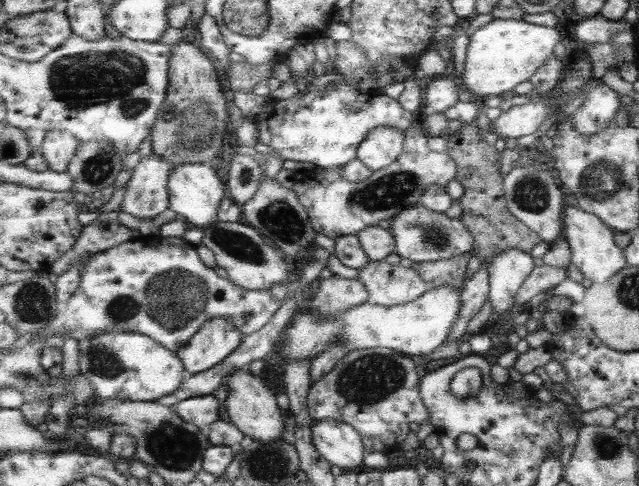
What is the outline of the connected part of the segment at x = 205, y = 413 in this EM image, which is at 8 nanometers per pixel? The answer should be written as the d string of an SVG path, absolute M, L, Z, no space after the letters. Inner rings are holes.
M212 392L178 402L174 408L179 416L199 427L206 435L210 425L225 417L223 404L219 404Z

